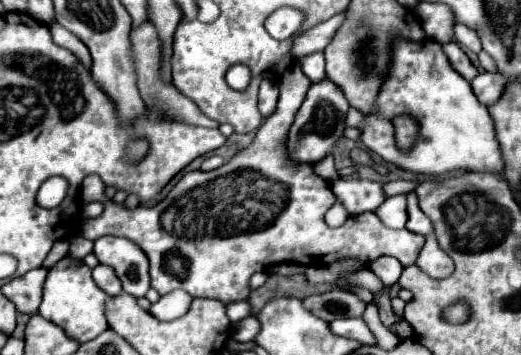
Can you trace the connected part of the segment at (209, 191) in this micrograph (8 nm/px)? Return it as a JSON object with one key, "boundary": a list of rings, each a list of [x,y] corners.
{"boundary":[[[293,65],[283,73],[279,79],[279,105],[273,115],[265,119],[265,123],[259,127],[257,137],[249,147],[239,151],[231,161],[221,165],[215,171],[189,171],[185,173],[177,185],[165,195],[163,201],[151,207],[137,205],[133,209],[123,207],[121,203],[115,203],[105,195],[105,185],[97,175],[87,175],[81,189],[83,189],[83,201],[101,201],[105,211],[97,219],[83,221],[81,235],[85,239],[99,239],[103,235],[115,235],[131,239],[137,247],[145,251],[147,257],[151,257],[151,287],[159,293],[171,293],[175,289],[183,289],[193,297],[209,297],[219,299],[223,303],[241,301],[249,297],[249,279],[257,271],[265,271],[269,265],[283,263],[283,261],[295,261],[297,265],[329,265],[337,259],[355,257],[363,265],[375,261],[381,255],[395,257],[403,267],[413,265],[419,257],[419,251],[425,243],[423,235],[411,233],[407,229],[387,229],[377,213],[361,213],[357,217],[349,217],[341,227],[331,229],[325,223],[325,213],[329,207],[337,201],[335,193],[331,191],[331,185],[323,181],[319,175],[315,175],[313,165],[295,165],[287,155],[287,131],[295,119],[295,113],[299,111],[307,89],[311,81],[305,77],[299,65]]]}

